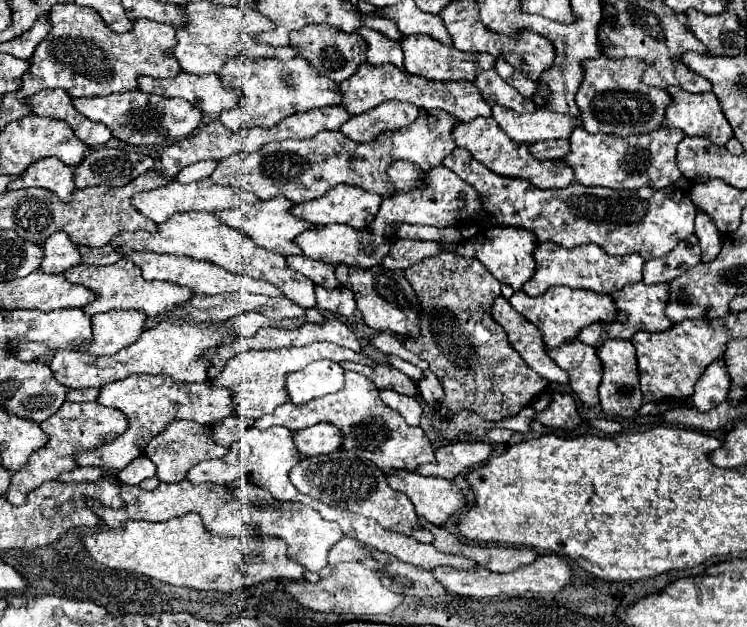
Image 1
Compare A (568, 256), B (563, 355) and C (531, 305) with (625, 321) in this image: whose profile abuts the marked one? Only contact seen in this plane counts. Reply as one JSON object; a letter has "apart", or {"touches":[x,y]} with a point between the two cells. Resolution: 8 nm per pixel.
{"A":{"touches":[629,284]},"B":{"touches":[586,343]},"C":{"touches":[598,321]}}

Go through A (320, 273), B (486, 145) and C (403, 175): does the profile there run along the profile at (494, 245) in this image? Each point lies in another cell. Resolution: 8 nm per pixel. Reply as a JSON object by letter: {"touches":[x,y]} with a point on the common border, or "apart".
{"A":"apart","B":"apart","C":"apart"}

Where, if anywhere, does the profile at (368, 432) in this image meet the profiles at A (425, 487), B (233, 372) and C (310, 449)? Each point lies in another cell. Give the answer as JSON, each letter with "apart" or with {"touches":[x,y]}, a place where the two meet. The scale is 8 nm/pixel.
{"A":{"touches":[401,469]},"B":{"touches":[271,412]},"C":{"touches":[327,423]}}

